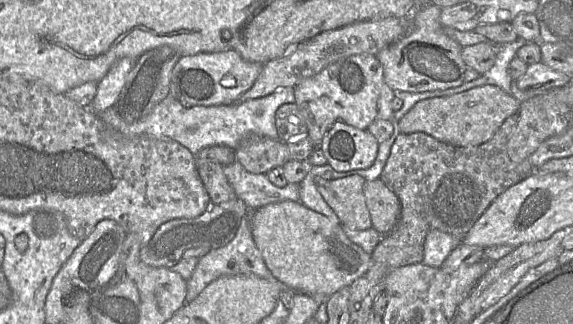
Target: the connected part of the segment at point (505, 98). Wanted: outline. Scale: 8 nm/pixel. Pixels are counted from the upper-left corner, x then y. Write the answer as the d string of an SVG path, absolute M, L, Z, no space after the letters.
M484 85L447 97L419 101L398 121L398 126L404 134L426 133L452 146L473 147L489 141L509 116L518 114L520 104L520 101L498 86Z

